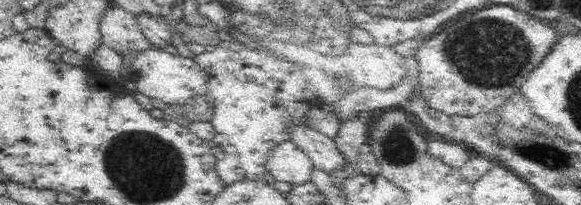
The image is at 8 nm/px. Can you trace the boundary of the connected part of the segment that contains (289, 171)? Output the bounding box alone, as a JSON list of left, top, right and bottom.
[267,140,314,187]

